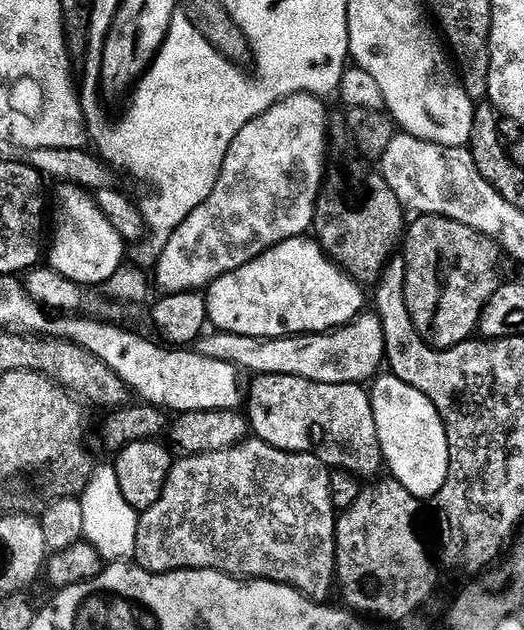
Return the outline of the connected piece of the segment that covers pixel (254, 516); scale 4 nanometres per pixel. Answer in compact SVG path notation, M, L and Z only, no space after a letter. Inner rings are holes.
M250 439L226 451L181 456L181 461L179 458L173 464L172 474L168 477L170 491L165 492L156 506L147 510L146 528L138 538L139 564L143 568L149 569L151 573L174 573L178 569L216 569L219 573L231 573L244 579L278 581L282 585L290 585L293 589L299 589L301 593L311 597L314 601L327 602L331 598L328 596L331 595L332 589L334 593L334 582L337 580L336 545L324 545L324 541L320 541L320 537L324 537L324 533L328 533L328 537L336 537L338 510L335 506L328 509L328 501L320 501L320 497L312 497L312 493L308 493L308 497L300 497L300 489L292 489L292 485L296 485L296 481L300 481L300 477L304 477L304 473L296 473L296 469L292 469L292 465L296 465L296 453L290 457L280 457L280 451L272 453L272 450L274 447L270 447L264 441L261 445L255 445Z

